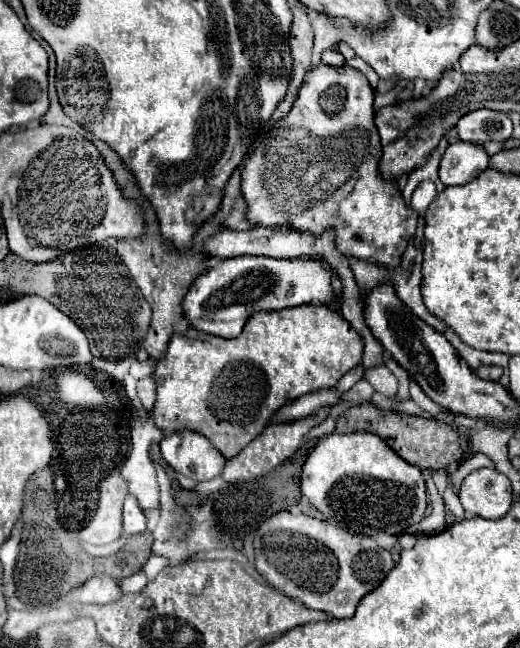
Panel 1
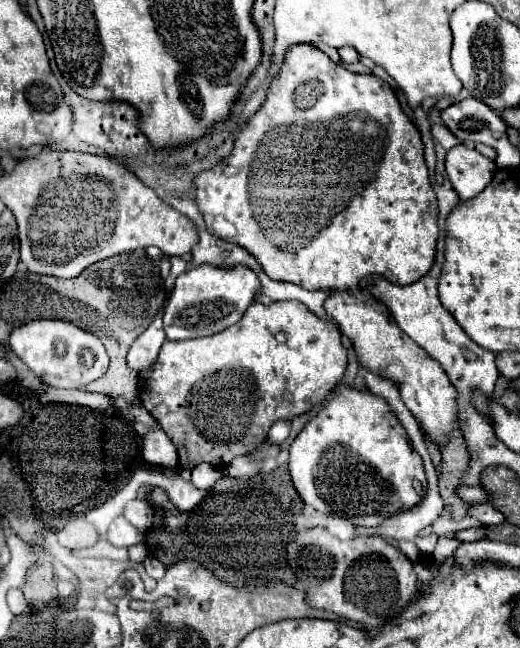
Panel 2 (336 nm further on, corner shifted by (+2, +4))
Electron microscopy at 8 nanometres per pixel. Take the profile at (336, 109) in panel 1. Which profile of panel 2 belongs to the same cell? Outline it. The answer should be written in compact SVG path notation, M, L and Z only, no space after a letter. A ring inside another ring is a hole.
M294 44L294 46L290 46L286 50L282 70L270 82L270 88L266 92L266 102L240 128L240 132L238 132L238 136L234 140L234 148L232 148L230 156L224 162L216 164L212 170L204 170L204 172L196 174L194 176L194 184L196 184L196 204L198 204L198 210L202 212L202 216L206 220L206 226L208 226L210 234L214 234L214 236L218 236L218 238L222 238L226 242L232 242L232 244L248 250L260 262L260 266L268 274L268 278L272 278L272 280L292 282L292 284L298 284L298 286L302 286L306 290L332 290L334 292L324 302L326 312L332 318L338 320L340 332L346 334L352 340L354 352L358 354L360 362L364 366L368 366L368 370L374 370L374 372L382 374L384 378L390 378L390 380L398 382L400 394L402 394L402 400L404 400L406 408L412 412L412 416L416 418L416 422L420 424L420 428L424 430L424 434L426 434L426 438L430 442L446 444L450 440L452 432L460 430L462 420L458 416L458 392L450 384L450 380L444 374L442 366L436 360L432 360L422 348L418 348L416 342L412 342L408 336L404 336L402 330L380 330L380 310L370 308L366 304L366 294L362 290L358 290L360 278L364 278L368 274L380 274L380 276L388 278L388 282L400 284L400 286L412 284L412 282L420 280L424 274L430 272L430 268L434 264L434 258L436 258L438 200L436 200L436 194L434 194L434 190L430 186L428 168L426 168L426 160L424 160L422 136L420 136L420 130L408 118L408 114L404 114L398 96L394 94L394 90L386 82L382 82L374 74L354 74L354 72L348 72L346 68L334 64L324 52L320 52L318 48L314 48L310 44ZM286 128L290 128L290 134L282 134L282 130L286 130Z

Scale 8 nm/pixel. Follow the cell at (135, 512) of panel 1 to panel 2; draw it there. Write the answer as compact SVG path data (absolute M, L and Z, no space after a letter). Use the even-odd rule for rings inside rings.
M118 516L108 528L108 542L112 546L132 546L144 542L144 532L134 528L124 516Z

